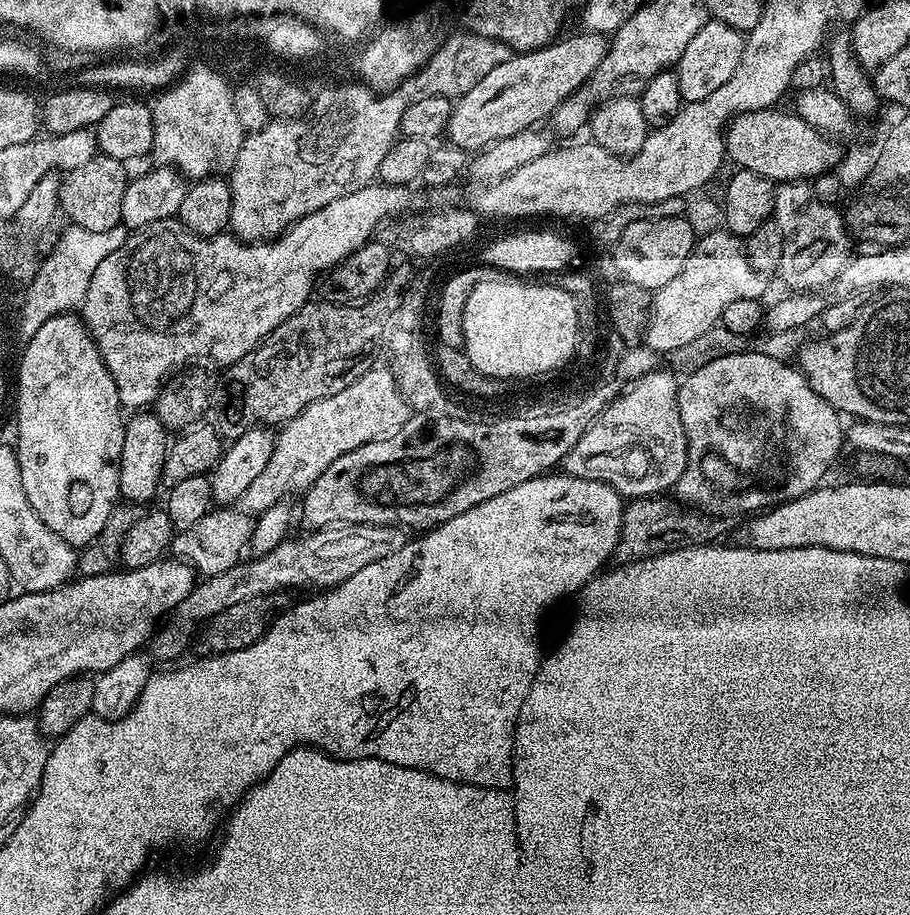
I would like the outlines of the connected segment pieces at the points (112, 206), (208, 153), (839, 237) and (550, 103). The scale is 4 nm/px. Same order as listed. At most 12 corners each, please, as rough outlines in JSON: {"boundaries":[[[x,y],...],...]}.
{"boundaries":[[[93,156],[60,180],[59,211],[86,230],[121,223],[125,161]],[[196,68],[151,101],[151,159],[189,181],[231,173],[233,89]],[[807,179],[774,188],[785,289],[815,292],[853,255]],[[583,30],[514,54],[453,103],[476,154],[549,119],[602,66]]]}

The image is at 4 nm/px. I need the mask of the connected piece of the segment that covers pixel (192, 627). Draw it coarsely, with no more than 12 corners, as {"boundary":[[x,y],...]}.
{"boundary":[[338,524],[201,579],[151,637],[176,660],[198,625],[246,598],[334,588],[410,539]]}

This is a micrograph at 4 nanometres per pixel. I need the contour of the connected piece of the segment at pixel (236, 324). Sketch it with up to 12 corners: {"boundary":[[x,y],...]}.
{"boundary":[[373,182],[271,242],[176,218],[99,263],[84,325],[125,410],[231,366],[407,209]]}

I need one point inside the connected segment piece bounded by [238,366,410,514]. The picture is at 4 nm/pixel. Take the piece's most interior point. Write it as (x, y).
(372, 408)

